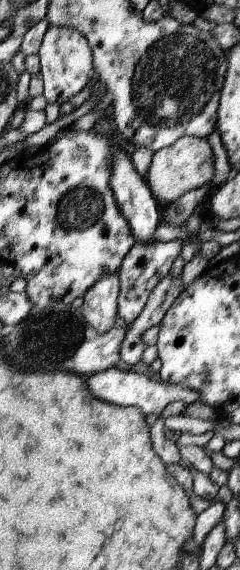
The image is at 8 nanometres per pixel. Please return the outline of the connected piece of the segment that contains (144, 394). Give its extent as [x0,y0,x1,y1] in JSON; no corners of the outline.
[86,368,199,416]

